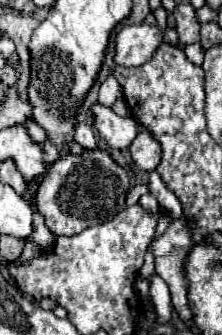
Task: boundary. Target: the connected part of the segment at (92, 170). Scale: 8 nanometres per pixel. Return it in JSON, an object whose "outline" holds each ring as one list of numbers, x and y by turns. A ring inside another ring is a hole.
{"outline":[[94,148,84,150,82,154,64,154,64,158,54,162,50,174,46,174,38,188,38,210,56,236,72,236,80,234,88,226,108,222,122,212,126,208,124,200,128,190,128,172,118,166,106,150]]}

